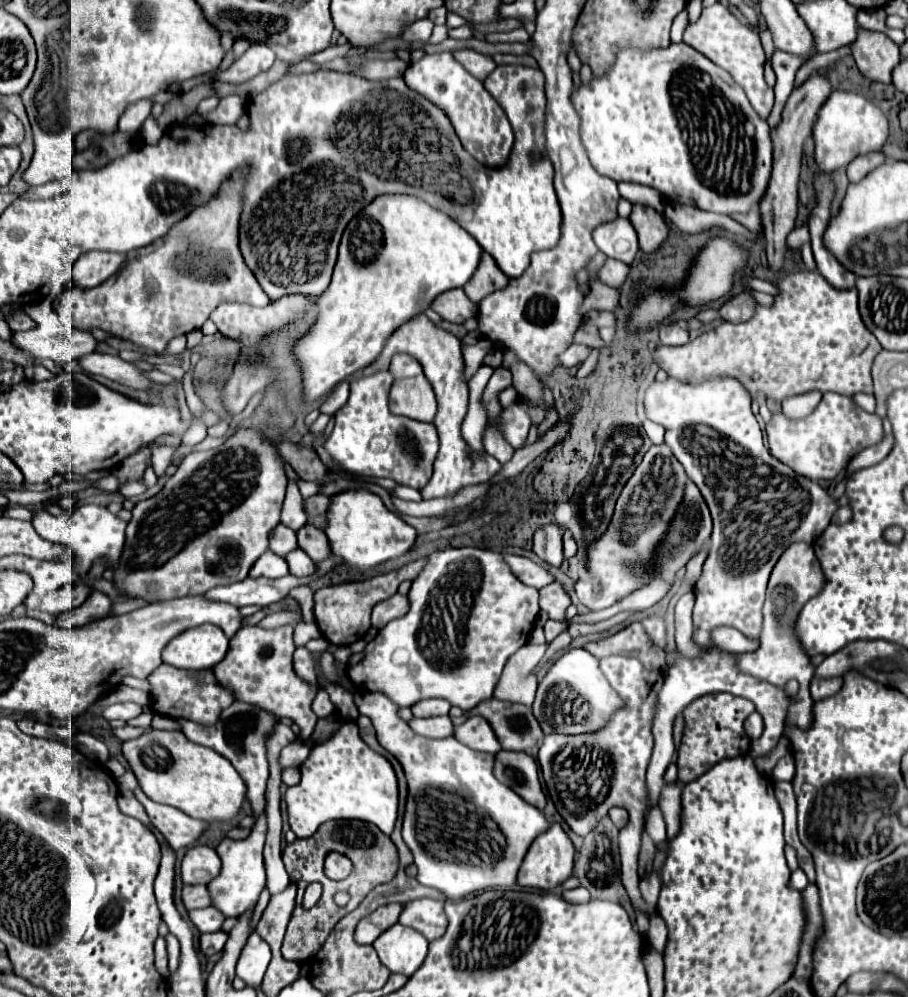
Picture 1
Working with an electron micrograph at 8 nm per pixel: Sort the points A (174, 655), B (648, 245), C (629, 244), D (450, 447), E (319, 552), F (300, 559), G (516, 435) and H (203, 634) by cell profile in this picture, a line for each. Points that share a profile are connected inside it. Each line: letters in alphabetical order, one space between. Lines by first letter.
A H
B
C
D
E
F
G

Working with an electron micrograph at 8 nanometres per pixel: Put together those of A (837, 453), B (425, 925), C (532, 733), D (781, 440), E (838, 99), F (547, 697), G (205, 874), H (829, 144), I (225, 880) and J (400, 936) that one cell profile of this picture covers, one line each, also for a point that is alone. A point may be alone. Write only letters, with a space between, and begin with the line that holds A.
A D
B
C
E H
F
G
I
J

